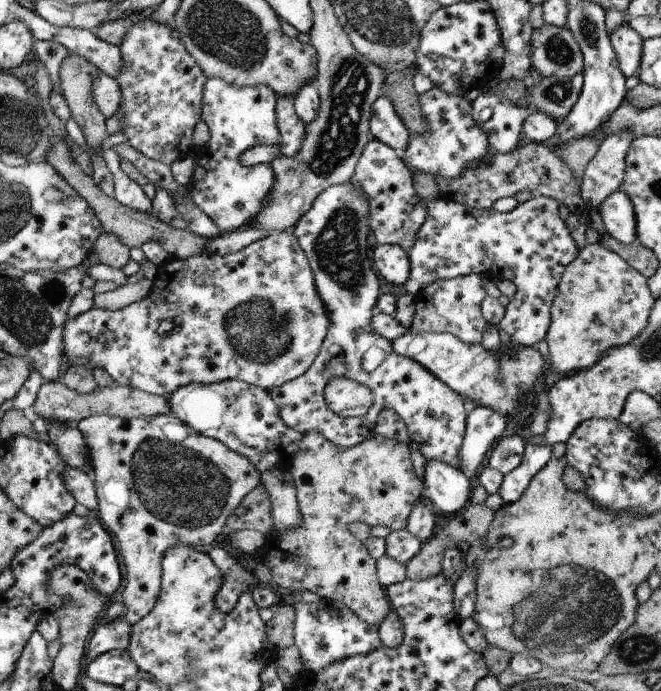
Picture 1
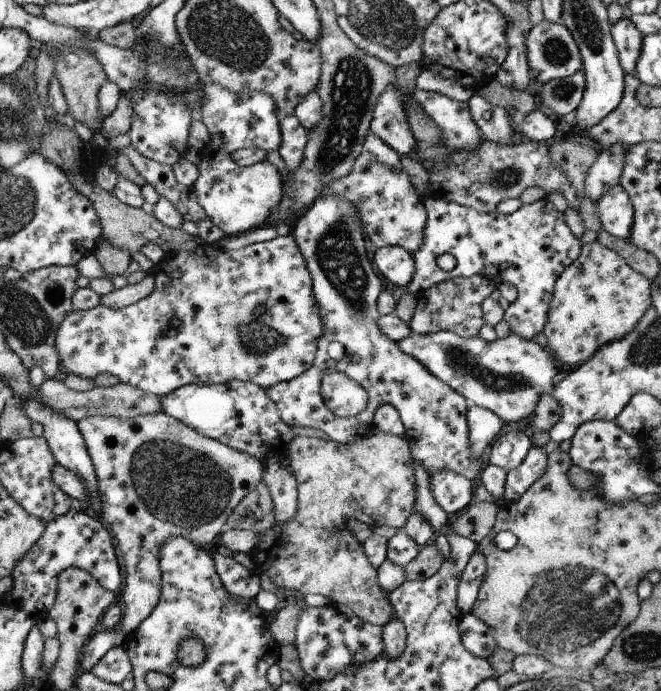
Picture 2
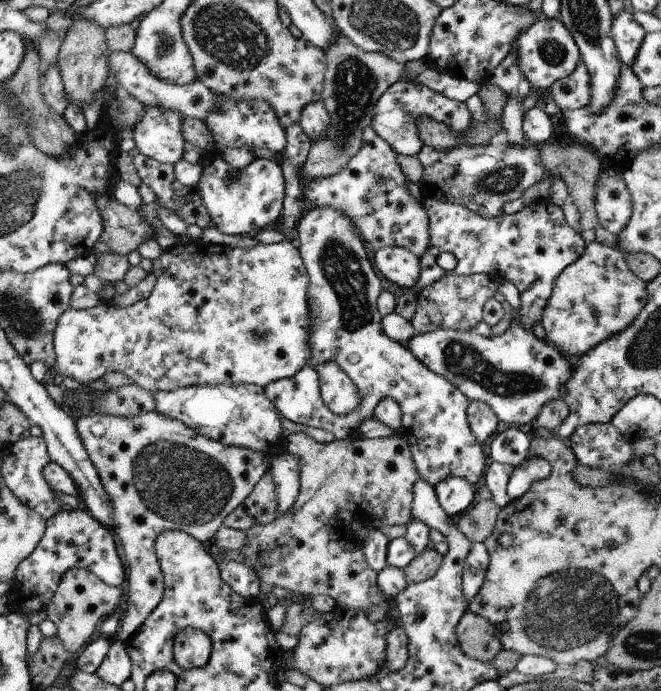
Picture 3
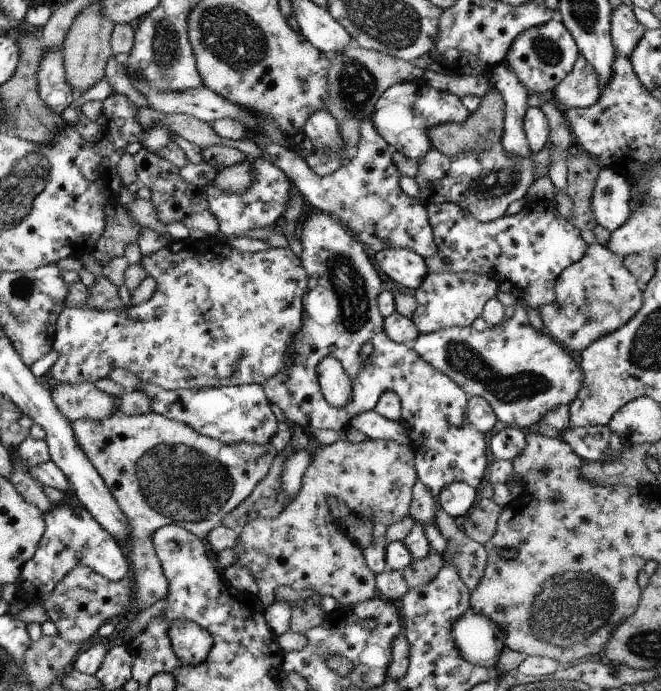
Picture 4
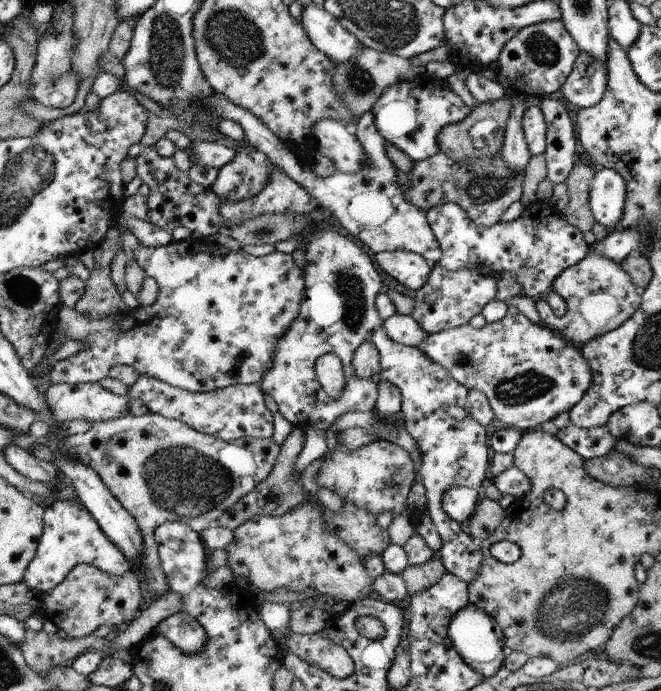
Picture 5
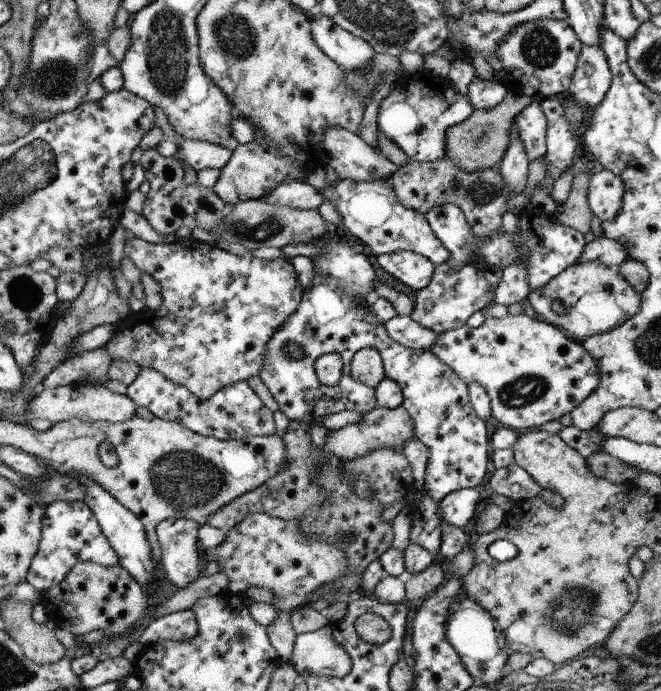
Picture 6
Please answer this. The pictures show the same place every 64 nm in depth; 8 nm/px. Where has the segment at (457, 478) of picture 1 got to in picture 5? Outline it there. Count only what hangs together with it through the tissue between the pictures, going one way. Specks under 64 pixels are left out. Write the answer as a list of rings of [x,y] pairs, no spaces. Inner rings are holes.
[[[465,486],[452,487],[442,497],[442,508],[452,520],[465,526],[473,514],[477,502],[477,489]]]

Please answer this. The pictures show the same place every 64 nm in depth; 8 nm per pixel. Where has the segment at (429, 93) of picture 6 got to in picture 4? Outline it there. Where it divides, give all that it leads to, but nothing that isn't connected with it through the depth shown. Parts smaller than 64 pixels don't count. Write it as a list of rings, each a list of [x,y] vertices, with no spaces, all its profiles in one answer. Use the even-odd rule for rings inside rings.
[[[424,78],[412,82],[393,84],[378,99],[370,119],[376,132],[394,147],[415,161],[419,161],[433,148],[429,139],[429,130],[444,123],[460,124],[470,116],[470,111],[464,103],[452,93],[441,91],[430,86]]]

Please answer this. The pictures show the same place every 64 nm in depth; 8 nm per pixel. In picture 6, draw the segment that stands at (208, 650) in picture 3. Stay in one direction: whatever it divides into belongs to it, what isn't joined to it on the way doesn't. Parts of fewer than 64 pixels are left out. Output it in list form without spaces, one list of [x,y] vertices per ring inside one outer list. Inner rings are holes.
[[[190,608],[154,619],[139,634],[139,642],[142,645],[149,646],[158,641],[168,639],[173,641],[189,641],[195,637],[198,630],[198,618]]]

